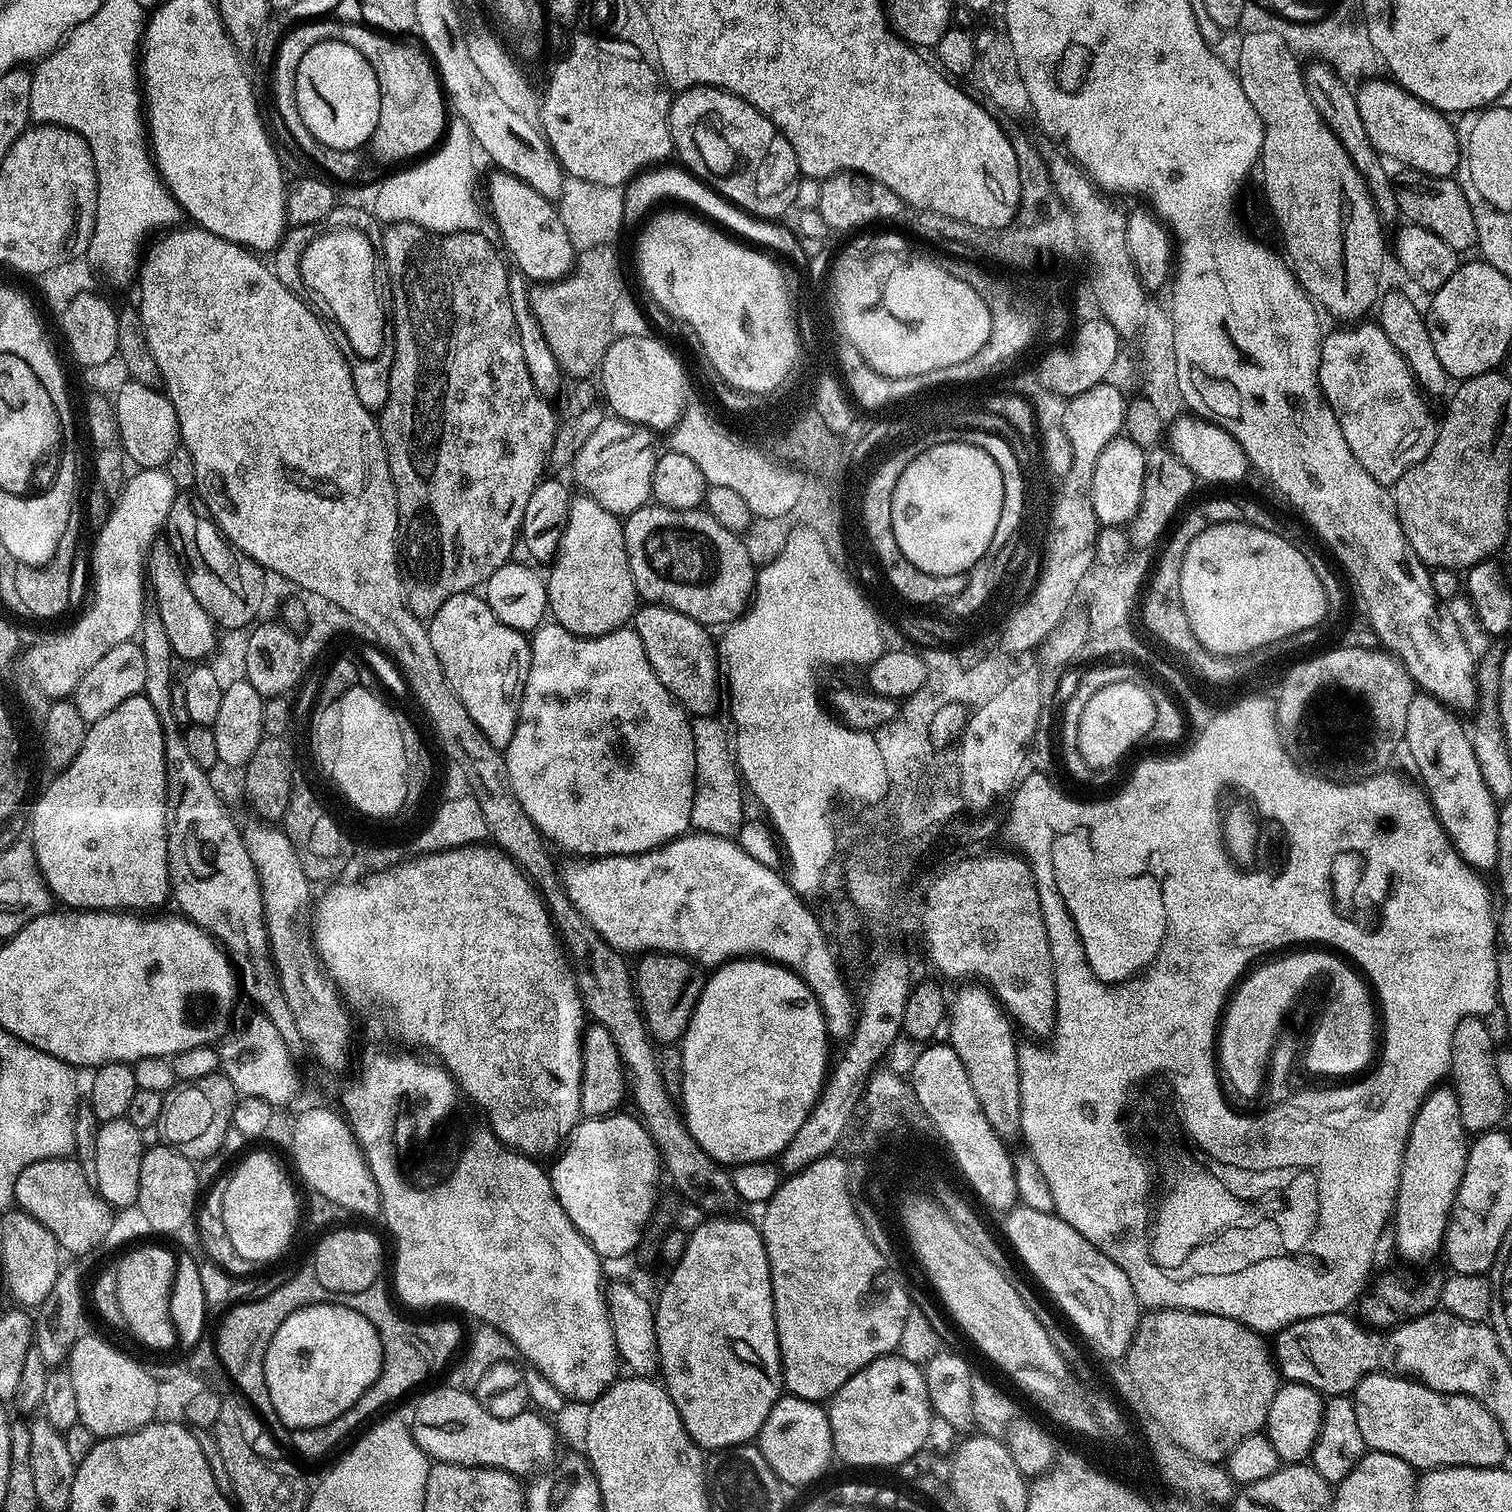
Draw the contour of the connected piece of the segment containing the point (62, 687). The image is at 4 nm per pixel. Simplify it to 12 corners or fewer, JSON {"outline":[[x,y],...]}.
{"outline":[[163,468],[124,480],[96,533],[92,605],[76,631],[28,656],[48,692],[73,695],[104,654],[139,633],[137,550],[178,490]]}

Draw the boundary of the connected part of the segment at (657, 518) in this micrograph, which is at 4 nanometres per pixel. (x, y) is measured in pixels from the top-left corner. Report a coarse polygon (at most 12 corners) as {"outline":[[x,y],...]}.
{"outline":[[707,510],[623,526],[641,601],[705,626],[744,615],[757,569]]}

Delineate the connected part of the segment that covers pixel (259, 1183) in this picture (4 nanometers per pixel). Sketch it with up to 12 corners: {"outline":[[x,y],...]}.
{"outline":[[274,1157],[228,1176],[221,1218],[256,1266],[278,1259],[302,1216]]}

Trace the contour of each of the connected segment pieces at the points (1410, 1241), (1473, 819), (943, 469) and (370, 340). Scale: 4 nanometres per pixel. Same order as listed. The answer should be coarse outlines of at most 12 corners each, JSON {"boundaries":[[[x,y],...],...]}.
{"boundaries":[[[1455,1092],[1414,1118],[1394,1209],[1399,1259],[1441,1251],[1466,1170]],[[1413,695],[1402,744],[1451,847],[1491,869],[1498,806],[1469,729]],[[978,446],[918,454],[892,496],[901,554],[967,573],[1002,514]],[[356,228],[319,233],[301,283],[357,359],[384,351],[376,246]]]}

